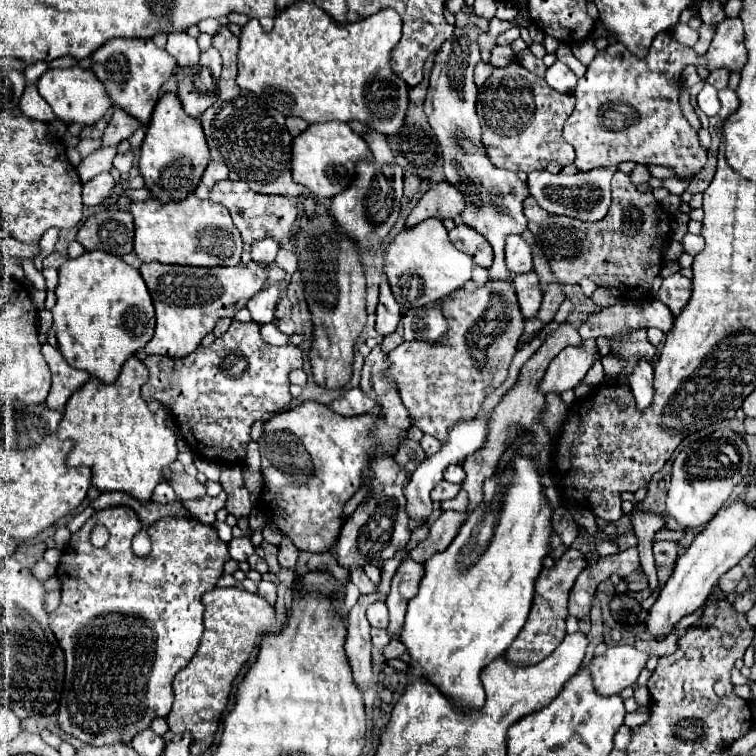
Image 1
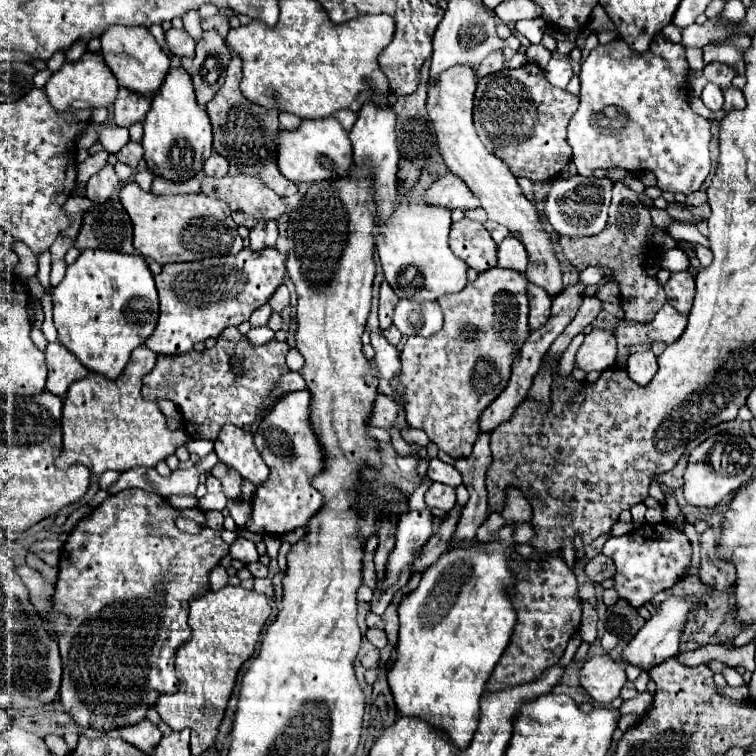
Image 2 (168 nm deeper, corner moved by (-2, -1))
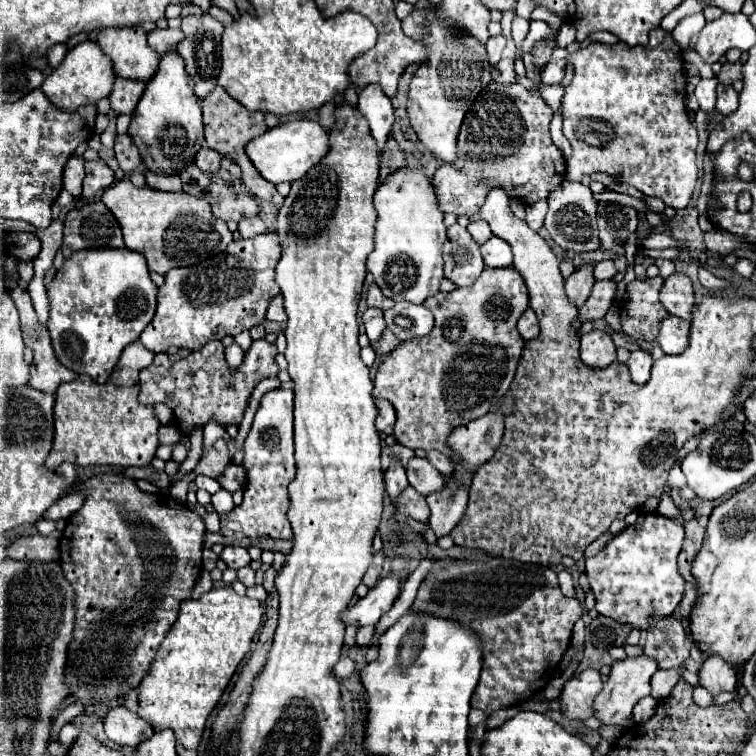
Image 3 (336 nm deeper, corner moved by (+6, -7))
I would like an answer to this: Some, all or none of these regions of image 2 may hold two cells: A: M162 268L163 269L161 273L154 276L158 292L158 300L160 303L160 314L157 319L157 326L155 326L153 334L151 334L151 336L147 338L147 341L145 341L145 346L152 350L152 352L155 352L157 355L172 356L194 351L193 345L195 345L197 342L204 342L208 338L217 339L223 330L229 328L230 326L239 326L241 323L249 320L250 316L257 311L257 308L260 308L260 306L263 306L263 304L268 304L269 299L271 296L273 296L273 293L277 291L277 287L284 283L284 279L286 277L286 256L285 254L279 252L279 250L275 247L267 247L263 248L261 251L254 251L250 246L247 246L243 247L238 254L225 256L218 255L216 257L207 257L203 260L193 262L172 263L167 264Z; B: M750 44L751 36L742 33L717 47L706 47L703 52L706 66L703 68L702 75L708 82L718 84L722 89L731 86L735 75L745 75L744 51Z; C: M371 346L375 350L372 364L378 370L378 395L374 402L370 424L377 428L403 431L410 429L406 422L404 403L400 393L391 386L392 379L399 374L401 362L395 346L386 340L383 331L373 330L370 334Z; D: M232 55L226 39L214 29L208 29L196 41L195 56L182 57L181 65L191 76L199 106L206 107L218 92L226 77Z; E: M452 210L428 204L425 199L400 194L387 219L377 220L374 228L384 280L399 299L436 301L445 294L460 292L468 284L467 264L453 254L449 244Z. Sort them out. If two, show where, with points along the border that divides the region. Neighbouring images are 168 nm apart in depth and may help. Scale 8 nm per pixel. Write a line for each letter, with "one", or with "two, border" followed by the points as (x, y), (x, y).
A: one
B: two, border (706, 63), (712, 60), (727, 63), (736, 74)
C: two, border (378, 393), (389, 395), (398, 404), (399, 410), (395, 427)
D: one
E: one

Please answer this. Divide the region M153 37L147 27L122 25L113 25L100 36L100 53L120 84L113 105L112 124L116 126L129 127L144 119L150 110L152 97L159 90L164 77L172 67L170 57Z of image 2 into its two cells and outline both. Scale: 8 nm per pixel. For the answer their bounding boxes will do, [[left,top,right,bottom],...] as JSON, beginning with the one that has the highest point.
[[100,25,172,97],[112,86,152,127]]

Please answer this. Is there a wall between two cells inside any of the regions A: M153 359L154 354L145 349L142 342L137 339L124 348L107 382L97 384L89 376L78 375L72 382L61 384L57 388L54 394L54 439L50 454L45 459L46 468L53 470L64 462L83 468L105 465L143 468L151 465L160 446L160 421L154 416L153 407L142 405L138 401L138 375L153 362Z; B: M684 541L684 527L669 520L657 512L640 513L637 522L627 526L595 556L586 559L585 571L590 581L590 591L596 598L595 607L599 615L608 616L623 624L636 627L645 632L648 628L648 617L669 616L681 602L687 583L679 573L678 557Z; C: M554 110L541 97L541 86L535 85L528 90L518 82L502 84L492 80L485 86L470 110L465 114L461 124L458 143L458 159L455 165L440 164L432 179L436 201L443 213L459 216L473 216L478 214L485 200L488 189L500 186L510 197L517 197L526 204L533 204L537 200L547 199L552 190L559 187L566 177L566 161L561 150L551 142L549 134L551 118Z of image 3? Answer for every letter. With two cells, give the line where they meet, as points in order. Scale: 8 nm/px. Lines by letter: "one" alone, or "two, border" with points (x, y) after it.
A: one
B: one
C: one

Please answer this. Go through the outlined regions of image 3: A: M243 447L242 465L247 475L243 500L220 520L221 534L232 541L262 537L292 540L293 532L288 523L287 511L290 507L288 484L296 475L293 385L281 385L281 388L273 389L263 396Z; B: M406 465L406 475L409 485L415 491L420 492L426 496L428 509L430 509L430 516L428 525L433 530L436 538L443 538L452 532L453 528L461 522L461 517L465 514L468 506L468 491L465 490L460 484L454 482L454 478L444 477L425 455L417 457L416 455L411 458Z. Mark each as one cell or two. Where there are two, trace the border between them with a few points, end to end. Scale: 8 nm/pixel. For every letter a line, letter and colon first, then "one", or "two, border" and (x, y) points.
A: one
B: two, border (445, 477), (444, 486), (439, 491), (434, 491), (426, 496)

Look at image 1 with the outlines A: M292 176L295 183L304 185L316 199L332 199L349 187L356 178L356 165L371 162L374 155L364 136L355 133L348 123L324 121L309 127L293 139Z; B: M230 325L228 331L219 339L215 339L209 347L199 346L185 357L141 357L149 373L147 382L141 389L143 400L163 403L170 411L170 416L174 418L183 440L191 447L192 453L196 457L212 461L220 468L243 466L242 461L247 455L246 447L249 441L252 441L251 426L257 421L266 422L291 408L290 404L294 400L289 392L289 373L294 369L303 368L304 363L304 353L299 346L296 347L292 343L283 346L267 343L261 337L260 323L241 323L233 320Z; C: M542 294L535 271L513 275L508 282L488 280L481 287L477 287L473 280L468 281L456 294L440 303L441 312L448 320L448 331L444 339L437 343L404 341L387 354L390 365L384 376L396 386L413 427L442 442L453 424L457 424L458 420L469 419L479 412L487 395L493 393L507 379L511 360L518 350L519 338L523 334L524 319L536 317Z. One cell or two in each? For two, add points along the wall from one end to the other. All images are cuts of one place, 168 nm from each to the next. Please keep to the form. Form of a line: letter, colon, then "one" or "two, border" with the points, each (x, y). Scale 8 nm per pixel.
A: one
B: one
C: two, border (512, 279), (511, 282), (517, 306), (524, 318)

